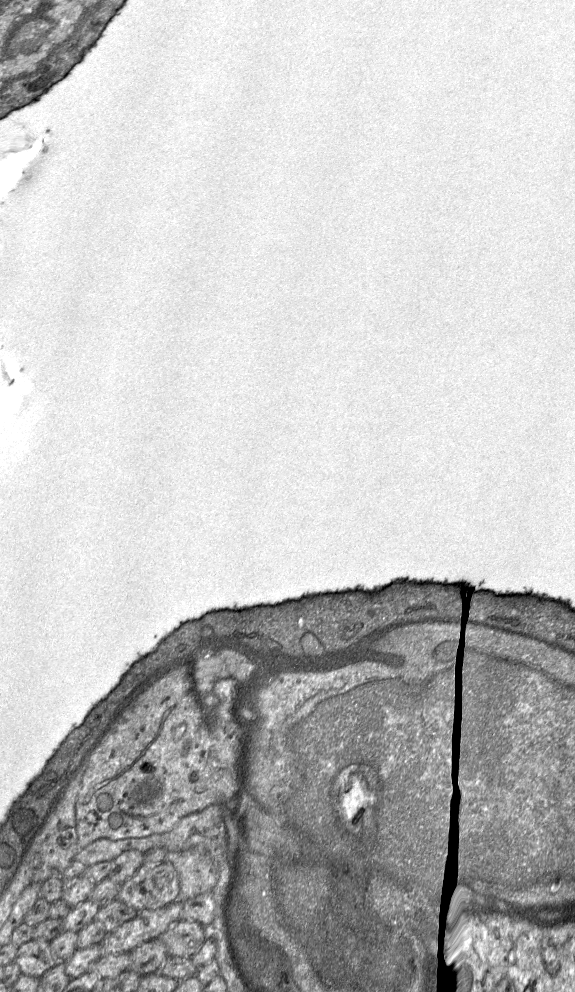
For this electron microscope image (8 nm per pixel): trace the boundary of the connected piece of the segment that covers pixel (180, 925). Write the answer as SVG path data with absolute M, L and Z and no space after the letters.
M180 918L158 938L168 955L191 958L205 940L204 927L198 922Z

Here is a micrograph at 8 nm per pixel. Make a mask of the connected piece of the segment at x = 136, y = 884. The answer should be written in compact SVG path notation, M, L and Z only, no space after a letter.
M164 860L159 864L143 864L133 877L121 884L117 899L139 912L175 902L179 893L178 873Z

